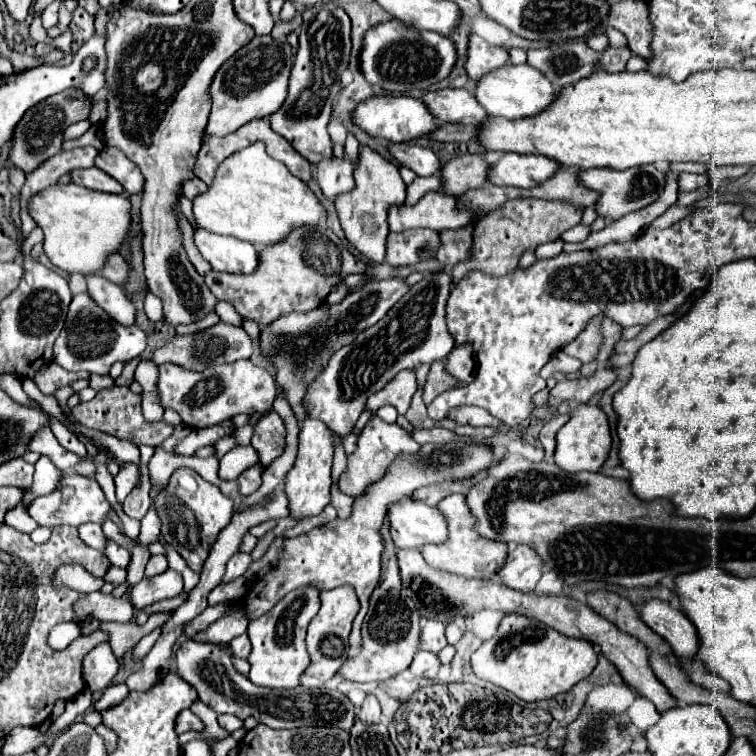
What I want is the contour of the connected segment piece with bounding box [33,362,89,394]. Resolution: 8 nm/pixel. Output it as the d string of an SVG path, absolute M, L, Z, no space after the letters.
M49 362L41 368L41 372L37 372L33 382L37 384L37 388L43 394L53 394L55 390L59 390L59 388L63 388L79 378L89 378L89 372L69 372L69 370L61 368L59 364Z

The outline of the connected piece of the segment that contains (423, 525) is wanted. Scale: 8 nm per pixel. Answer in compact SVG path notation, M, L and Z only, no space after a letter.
M413 500L393 502L387 508L389 532L397 548L421 548L447 540L447 526L437 508Z

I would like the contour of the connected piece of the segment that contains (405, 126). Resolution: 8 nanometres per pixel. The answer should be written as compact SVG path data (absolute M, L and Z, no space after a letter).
M371 96L357 104L357 108L351 112L353 124L367 132L373 138L385 138L389 142L409 142L419 136L427 136L433 132L441 122L435 120L425 104L417 98L409 96Z

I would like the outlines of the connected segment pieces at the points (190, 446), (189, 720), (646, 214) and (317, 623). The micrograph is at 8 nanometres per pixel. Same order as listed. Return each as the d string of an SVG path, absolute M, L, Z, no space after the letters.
M225 420L225 424L217 424L213 428L207 428L207 430L193 430L179 446L177 446L177 452L181 454L193 454L197 448L201 446L209 446L209 444L215 444L219 438L227 436L233 432L233 420Z
M183 710L183 712L177 716L177 722L175 722L177 734L187 732L187 730L201 730L201 728L203 728L201 720L199 720L191 710Z
M671 170L665 172L665 178L667 178L667 186L665 190L661 192L659 200L637 210L637 212L631 212L629 216L623 216L619 220L613 220L609 222L601 232L591 232L589 238L585 242L579 242L579 244L565 244L563 250L567 252L573 252L573 250L593 250L597 246L605 246L609 242L625 242L625 240L631 240L635 236L639 236L657 216L661 216L669 206L673 206L677 202L677 192L679 192L679 176Z
M349 586L321 592L319 598L321 598L321 608L315 614L315 618L311 620L309 630L307 630L307 650L311 656L311 666L307 668L307 674L315 676L319 680L329 680L341 668L341 664L347 660L349 634L351 634L353 618L359 612L359 600L357 600L357 594L353 592L353 588L349 588Z

